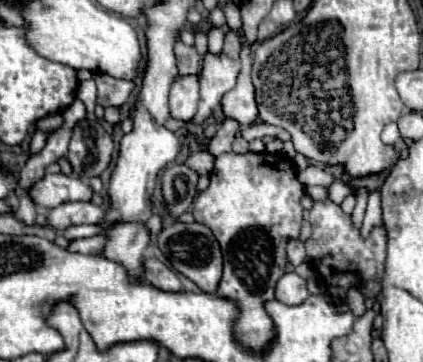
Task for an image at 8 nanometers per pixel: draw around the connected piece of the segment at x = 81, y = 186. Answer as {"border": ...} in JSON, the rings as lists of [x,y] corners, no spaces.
{"border":[[[45,174],[29,188],[31,200],[45,208],[55,208],[75,200],[91,200],[91,194],[93,190],[87,186],[87,182],[65,174]]]}

